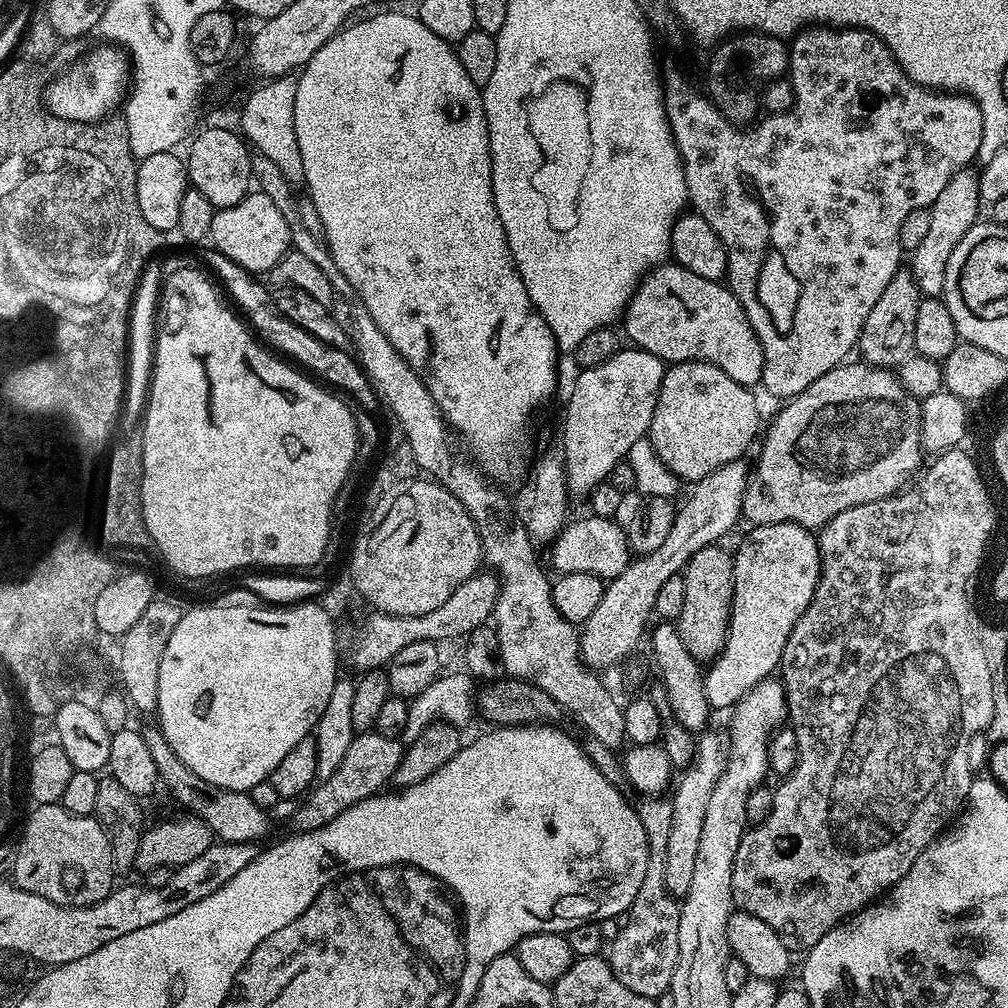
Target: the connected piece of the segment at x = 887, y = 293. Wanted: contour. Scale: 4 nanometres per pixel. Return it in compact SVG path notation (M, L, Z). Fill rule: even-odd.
M901 270L890 278L886 290L882 290L882 298L874 302L874 310L866 318L860 331L858 352L861 352L863 363L874 368L895 369L908 356L913 355L916 343L914 342L914 321L918 318L918 306L921 302L920 291L911 271Z

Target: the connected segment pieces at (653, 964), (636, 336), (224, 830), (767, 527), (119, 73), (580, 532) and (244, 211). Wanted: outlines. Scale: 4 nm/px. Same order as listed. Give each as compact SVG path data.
M644 798L638 804L640 821L648 839L648 861L646 878L638 886L638 894L632 907L627 909L628 921L620 928L616 937L611 937L606 948L606 959L622 986L656 1000L672 986L674 966L678 962L678 922L680 904L677 897L668 893L666 886L666 845L670 839L672 802L668 798Z
M665 262L659 268L652 269L641 280L640 285L632 293L632 299L629 300L627 308L622 313L623 320L623 335L627 339L629 336L632 339L629 341L635 347L654 354L660 360L672 364L681 364L687 360L701 360L718 366L718 370L722 370L722 374L730 374L734 382L749 386L760 384L764 365L762 346L746 318L746 310L742 310L732 289L723 283L698 278L698 274L690 274L690 270L686 270L681 264Z
M145 727L143 734L146 738L146 746L150 746L150 755L154 757L154 766L158 766L160 784L172 791L177 802L184 807L181 809L185 813L196 816L202 822L206 822L206 826L210 826L212 835L217 841L263 841L263 836L268 832L268 824L270 825L270 816L265 809L263 812L251 800L251 795L248 792L226 790L225 788L214 786L202 778L198 778L198 774L194 774L194 770L190 770L190 766L186 766L186 762L182 762L178 758L178 754L174 754L170 742L166 742L164 733L160 731L159 727Z
M758 524L751 531L741 542L740 549L735 549L734 552L734 590L732 613L728 619L728 637L719 657L711 661L712 669L703 673L708 707L712 710L724 707L727 709L730 702L741 700L753 684L769 675L768 668L777 667L778 654L784 648L784 637L790 634L793 623L806 610L808 597L816 589L818 540L809 529L803 528L801 524Z
M103 47L94 49L92 53L89 51L83 59L73 63L65 71L69 71L65 76L60 76L53 84L51 81L47 85L44 103L48 111L63 120L77 120L83 124L91 124L105 119L112 114L108 112L114 111L115 108L117 111L121 107L130 88L130 61L119 47Z
M593 514L586 515L585 520L576 520L565 524L559 536L550 545L552 564L560 574L594 574L607 582L618 578L622 570L632 563L634 553L628 546L628 533L608 519Z
M259 190L249 191L238 206L216 210L209 237L215 251L253 274L266 274L290 251L290 229L286 218L282 218L282 210L278 210L278 206L274 206L274 202Z

